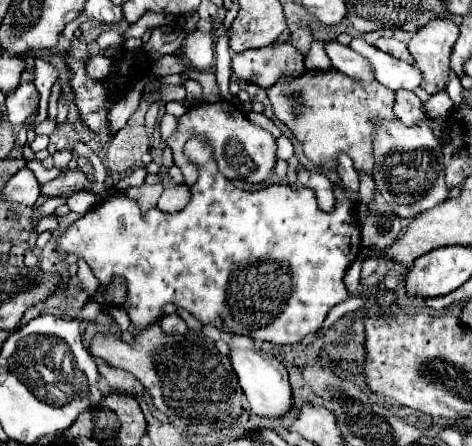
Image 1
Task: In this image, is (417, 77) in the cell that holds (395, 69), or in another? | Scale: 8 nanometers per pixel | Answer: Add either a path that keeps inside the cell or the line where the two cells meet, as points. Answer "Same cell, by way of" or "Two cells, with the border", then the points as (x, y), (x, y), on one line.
Same cell, by way of (406, 76)

